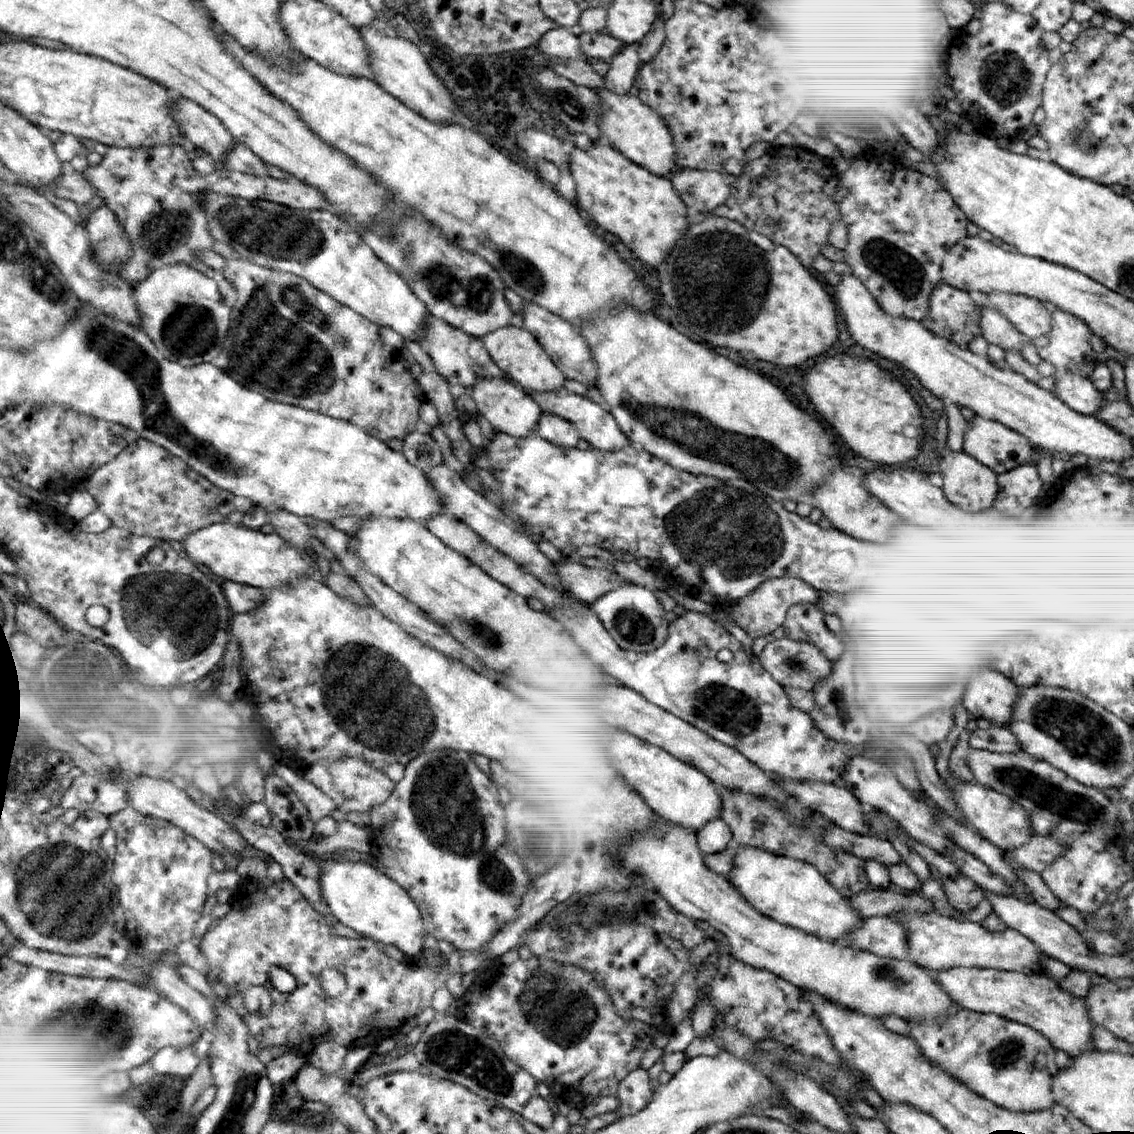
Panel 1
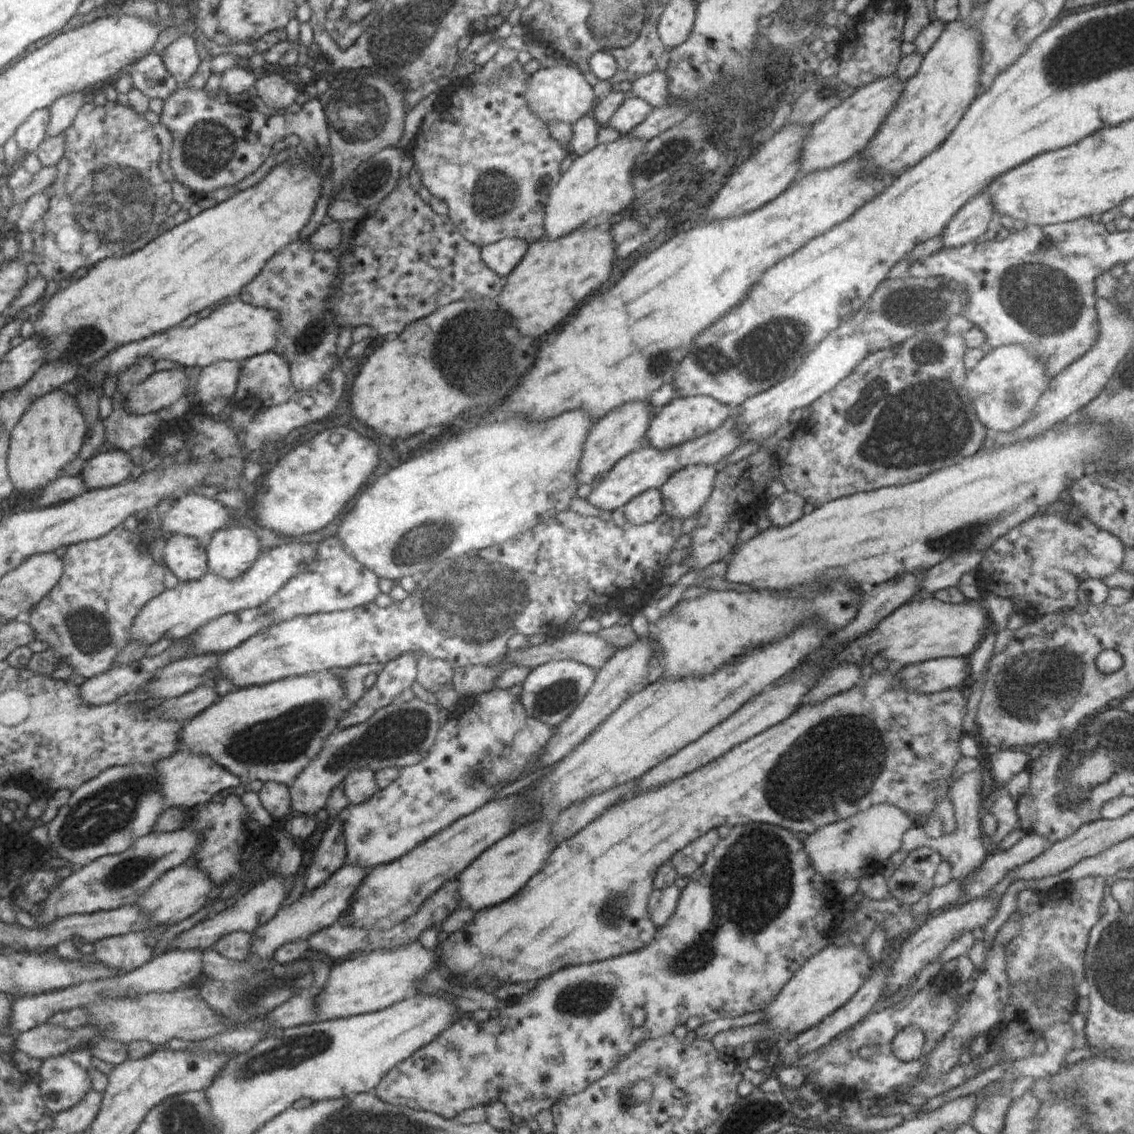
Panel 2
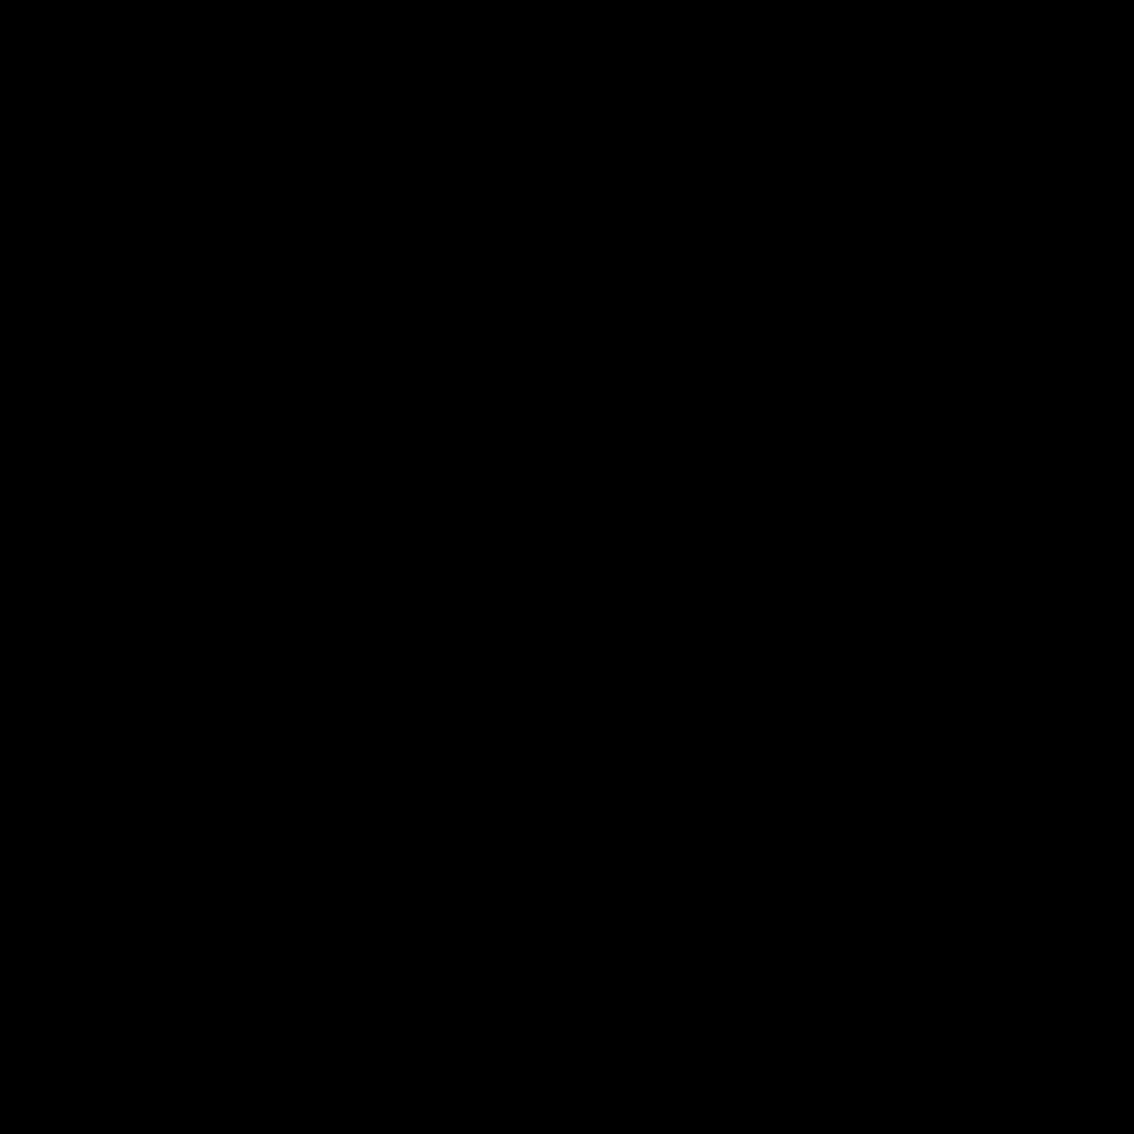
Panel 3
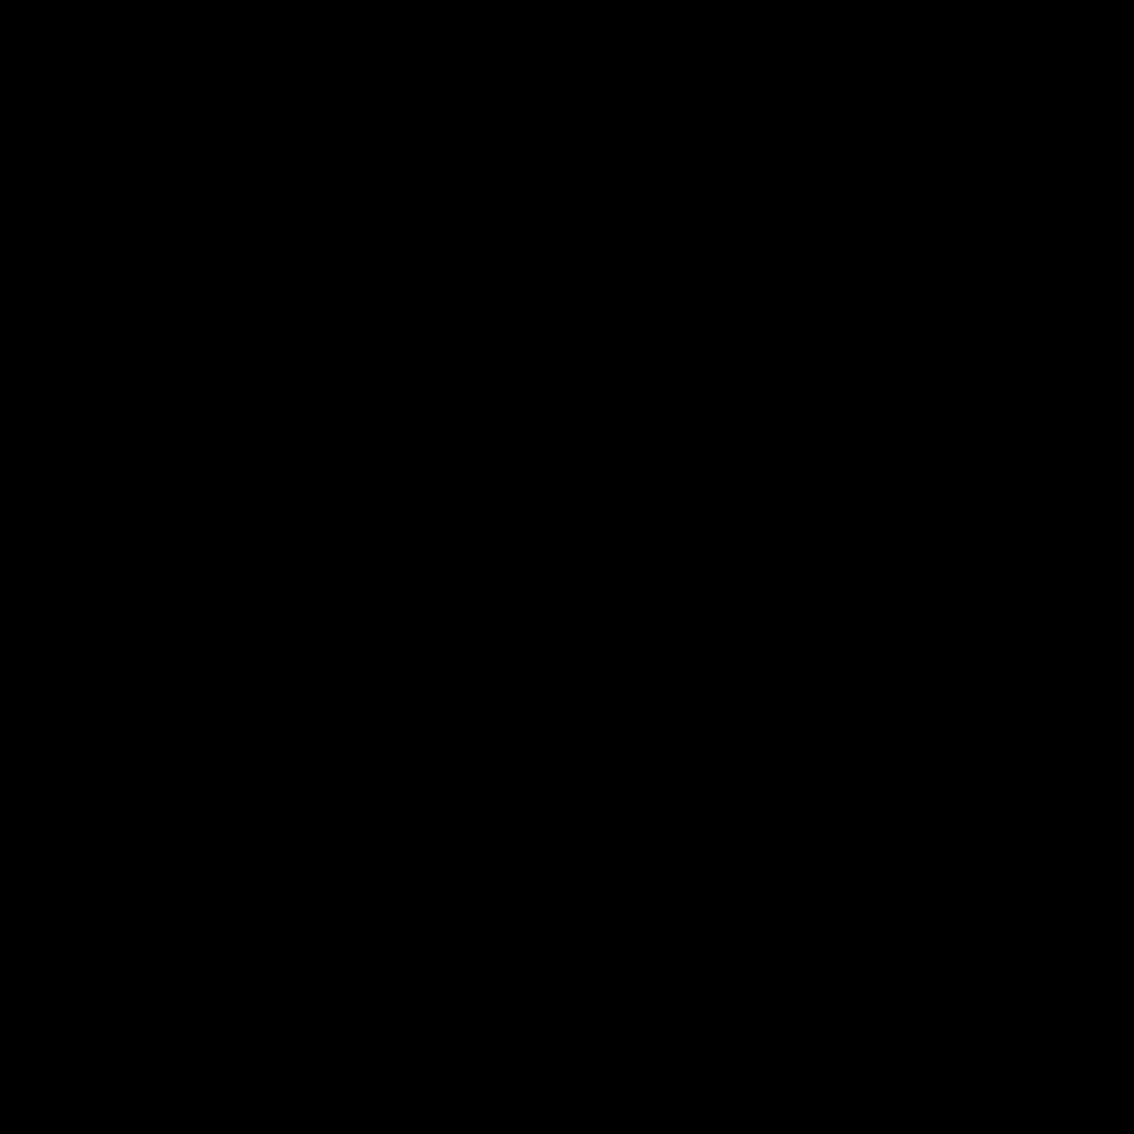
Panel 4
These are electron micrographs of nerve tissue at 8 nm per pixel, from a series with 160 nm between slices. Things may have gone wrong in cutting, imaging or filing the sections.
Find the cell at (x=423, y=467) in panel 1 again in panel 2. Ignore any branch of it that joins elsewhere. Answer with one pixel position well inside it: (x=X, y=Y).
(x=787, y=509)

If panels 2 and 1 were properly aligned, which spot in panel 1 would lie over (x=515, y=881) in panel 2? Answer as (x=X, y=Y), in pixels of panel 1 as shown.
(x=690, y=813)

